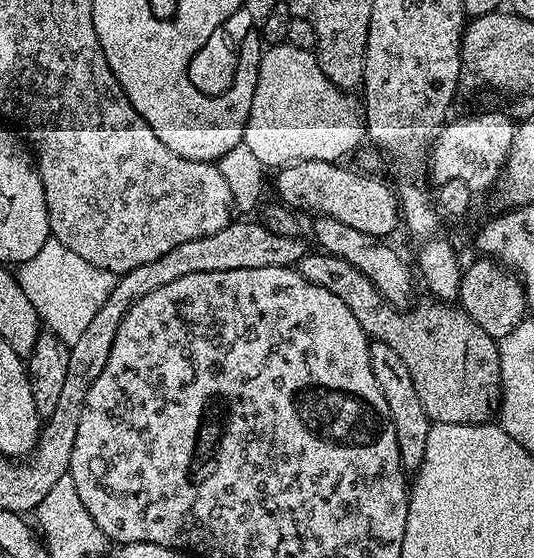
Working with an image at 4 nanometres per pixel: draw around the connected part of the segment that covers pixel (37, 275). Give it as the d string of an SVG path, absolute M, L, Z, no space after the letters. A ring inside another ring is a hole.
M52 237L46 242L44 249L40 249L36 257L32 257L32 261L17 264L16 274L20 289L24 289L28 301L32 301L39 320L58 335L67 347L76 345L92 317L96 317L96 312L104 306L104 301L108 301L116 282L111 271L84 261L80 253L72 253L68 245L60 245L60 241Z

